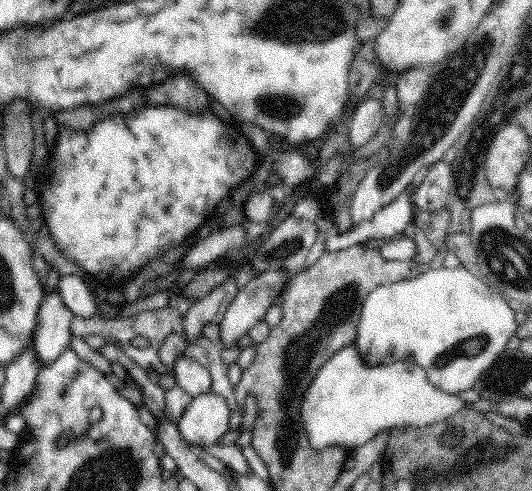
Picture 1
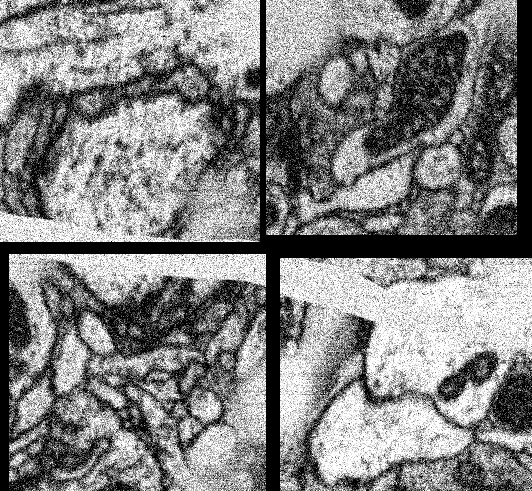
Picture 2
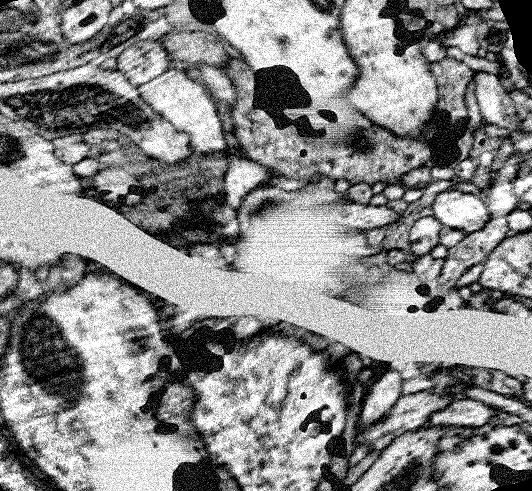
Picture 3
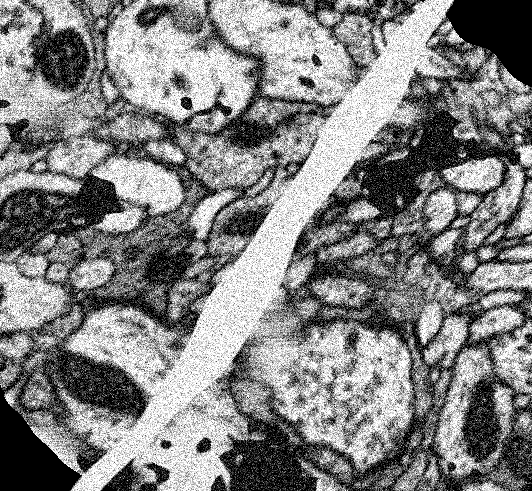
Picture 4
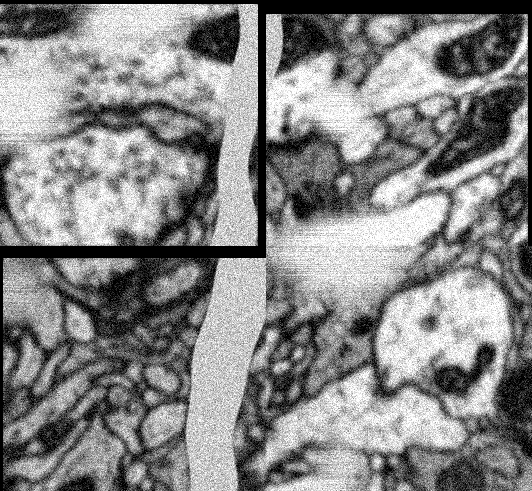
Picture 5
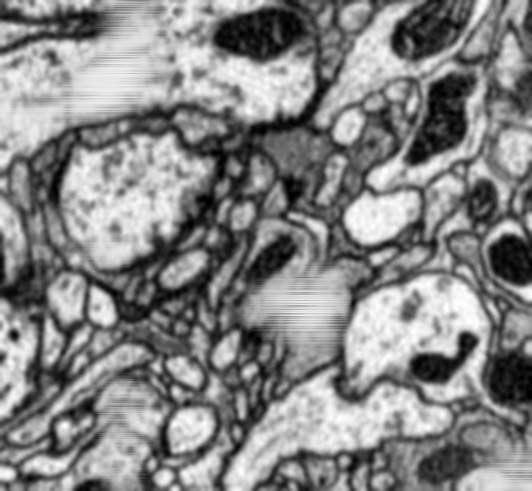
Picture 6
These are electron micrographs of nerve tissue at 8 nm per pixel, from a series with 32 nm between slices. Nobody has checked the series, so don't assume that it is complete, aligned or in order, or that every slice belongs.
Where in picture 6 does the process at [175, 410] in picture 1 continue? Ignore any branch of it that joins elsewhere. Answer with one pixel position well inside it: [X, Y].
[182, 396]

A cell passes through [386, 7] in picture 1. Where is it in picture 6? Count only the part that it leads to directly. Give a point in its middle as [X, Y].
[351, 18]

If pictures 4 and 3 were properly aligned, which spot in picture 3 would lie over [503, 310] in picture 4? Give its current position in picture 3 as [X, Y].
[467, 405]

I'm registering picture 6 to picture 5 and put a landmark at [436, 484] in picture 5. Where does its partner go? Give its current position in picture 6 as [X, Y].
[419, 470]

